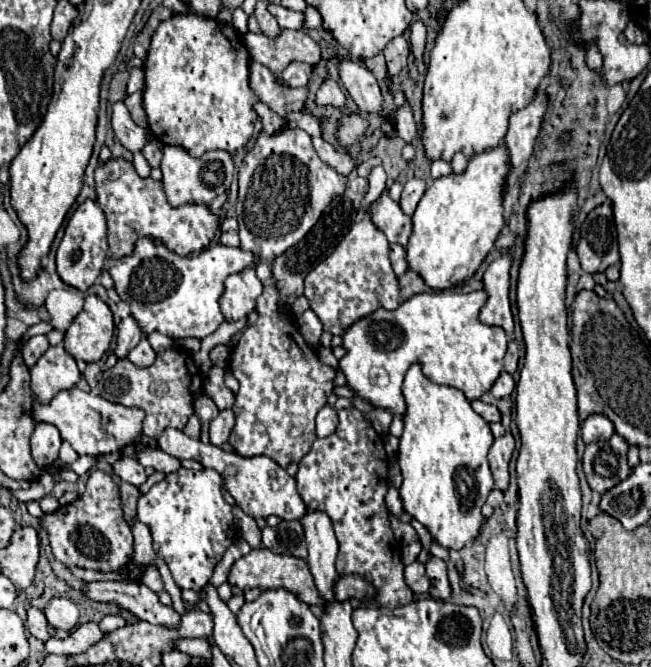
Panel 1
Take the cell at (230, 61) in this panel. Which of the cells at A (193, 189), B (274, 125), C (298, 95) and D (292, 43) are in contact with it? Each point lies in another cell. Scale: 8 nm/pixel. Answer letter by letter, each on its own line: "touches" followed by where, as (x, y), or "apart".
A: touches (201, 155)
B: touches (255, 109)
C: touches (249, 83)
D: touches (246, 47)

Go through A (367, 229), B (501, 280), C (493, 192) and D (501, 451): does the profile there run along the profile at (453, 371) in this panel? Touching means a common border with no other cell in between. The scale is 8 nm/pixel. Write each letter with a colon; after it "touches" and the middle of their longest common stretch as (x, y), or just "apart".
A: touches (370, 314)
B: touches (488, 324)
C: touches (443, 289)
D: apart

